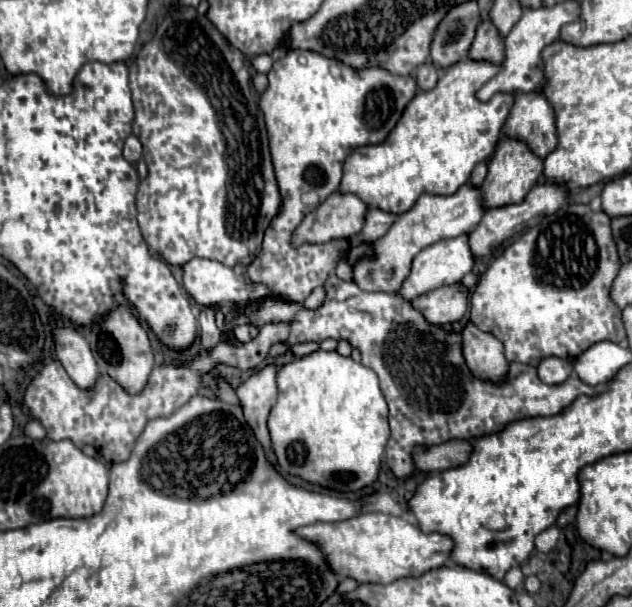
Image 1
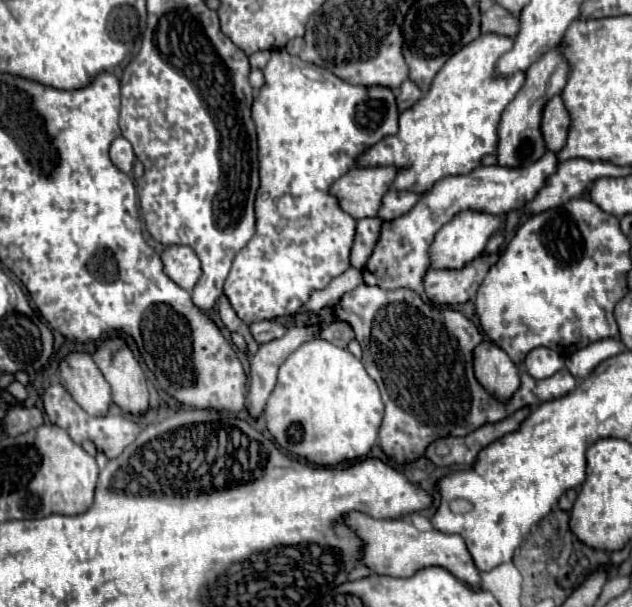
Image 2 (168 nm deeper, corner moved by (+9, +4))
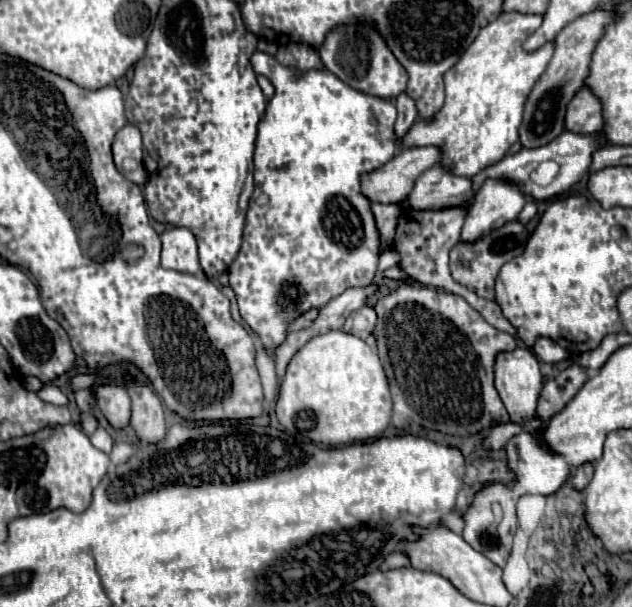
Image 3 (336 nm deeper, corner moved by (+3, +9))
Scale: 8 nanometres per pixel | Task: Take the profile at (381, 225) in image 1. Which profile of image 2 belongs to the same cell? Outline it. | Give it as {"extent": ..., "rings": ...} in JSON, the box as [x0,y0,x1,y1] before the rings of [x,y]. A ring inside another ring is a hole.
{"extent":[377,190,421,220],"rings":[[[389,190],[383,198],[383,204],[381,204],[381,210],[379,210],[377,216],[381,220],[393,220],[397,216],[403,216],[417,204],[419,198],[421,198],[421,194],[417,194],[417,192]]]}

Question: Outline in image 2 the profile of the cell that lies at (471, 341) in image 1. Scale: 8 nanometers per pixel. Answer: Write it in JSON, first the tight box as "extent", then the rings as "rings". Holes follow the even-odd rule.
{"extent":[475,340,519,402],"rings":[[[485,340],[475,348],[475,376],[479,384],[499,402],[509,402],[517,392],[519,366],[493,342]]]}

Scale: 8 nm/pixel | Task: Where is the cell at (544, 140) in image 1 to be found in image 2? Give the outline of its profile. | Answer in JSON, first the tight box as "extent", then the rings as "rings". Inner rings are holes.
{"extent":[541,96,571,152],"rings":[[[559,96],[551,98],[543,110],[543,124],[541,124],[547,150],[559,152],[565,146],[569,126],[571,126],[571,118],[569,112],[565,110],[563,100]]]}

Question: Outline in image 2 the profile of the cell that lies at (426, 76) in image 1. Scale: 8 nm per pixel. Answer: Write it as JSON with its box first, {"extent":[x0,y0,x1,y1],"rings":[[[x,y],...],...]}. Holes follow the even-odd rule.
{"extent":[397,80,421,112],"rings":[[[405,80],[397,92],[397,110],[399,112],[405,112],[409,106],[413,106],[419,98],[421,98],[421,90],[411,82],[411,80]]]}

